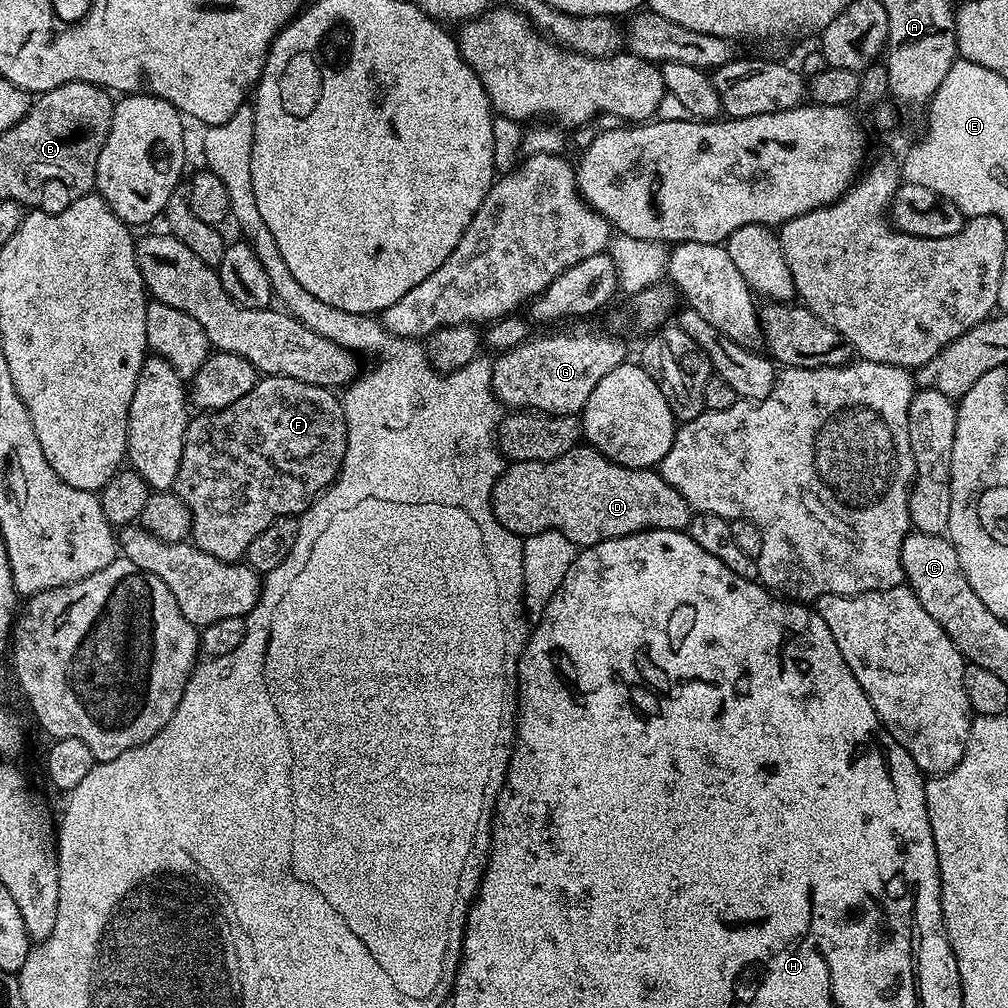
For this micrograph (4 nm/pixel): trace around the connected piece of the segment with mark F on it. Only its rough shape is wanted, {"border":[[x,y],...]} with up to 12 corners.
{"border":[[264,376],[188,421],[176,495],[219,560],[334,483],[333,389]]}

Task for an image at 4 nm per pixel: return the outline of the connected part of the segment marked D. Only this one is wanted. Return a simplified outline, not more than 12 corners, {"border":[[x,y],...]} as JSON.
{"border":[[591,446],[518,460],[492,491],[515,536],[588,548],[691,506],[651,468]]}

